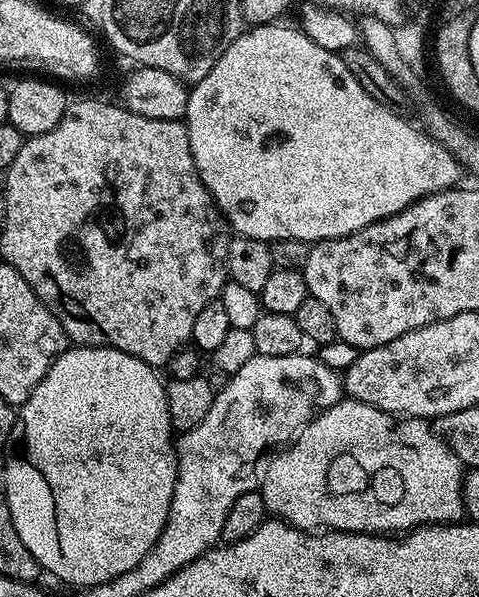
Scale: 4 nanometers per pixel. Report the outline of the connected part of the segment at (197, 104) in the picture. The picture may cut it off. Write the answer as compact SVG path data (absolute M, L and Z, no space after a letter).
M281 21L262 23L242 31L241 36L223 53L223 57L219 57L219 61L211 65L211 73L207 73L203 81L189 87L189 101L183 122L189 131L191 157L203 185L211 193L226 223L236 234L255 237L268 244L275 239L294 239L310 245L322 243L328 239L347 237L367 225L407 209L425 195L450 190L462 182L461 164L442 143L434 143L432 137L420 126L412 127L403 116L392 111L392 106L371 97L367 89L359 85L355 77L351 77L351 69L343 65L338 52L315 45L315 41L311 41L311 37L307 37L304 31L296 26L284 27L283 24Z

